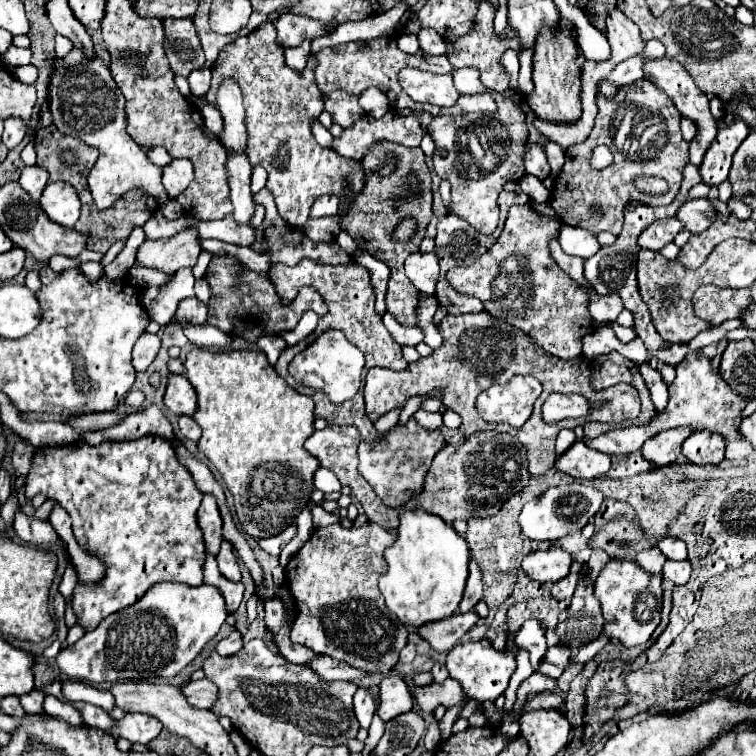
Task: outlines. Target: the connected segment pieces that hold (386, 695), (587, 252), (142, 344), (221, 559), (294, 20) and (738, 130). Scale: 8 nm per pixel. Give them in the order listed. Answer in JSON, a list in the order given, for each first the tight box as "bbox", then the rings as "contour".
[{"bbox":[378,674,412,722],"contour":[[[388,674],[380,682],[380,700],[382,704],[378,714],[384,722],[412,710],[412,694],[408,692],[406,682],[396,674]]]},{"bbox":[558,226,600,258],"contour":[[[562,226],[558,242],[566,254],[580,258],[590,258],[600,250],[600,244],[594,234],[590,234],[588,230],[578,230],[574,226]]]},{"bbox":[134,332,160,372],"contour":[[[144,332],[144,334],[138,338],[136,346],[134,346],[134,368],[136,368],[138,372],[146,370],[146,368],[152,364],[152,360],[156,358],[158,350],[160,350],[160,338],[158,338],[158,334],[148,334],[148,332]]]},{"bbox":[216,542,240,582],"contour":[[[222,542],[222,548],[220,548],[216,560],[218,560],[218,568],[220,568],[222,576],[226,576],[232,582],[240,582],[240,568],[238,568],[236,556],[232,554],[230,542]]]},{"bbox":[276,12,326,48],"contour":[[[284,12],[276,20],[278,30],[278,42],[282,42],[284,48],[298,46],[304,38],[318,38],[326,34],[326,26],[310,16],[300,16],[294,12]]]},{"bbox":[700,120,750,186],"contour":[[[718,120],[718,136],[712,142],[712,146],[708,148],[708,152],[704,154],[704,162],[700,166],[700,174],[702,174],[702,182],[708,186],[718,186],[720,182],[724,182],[728,178],[730,172],[730,164],[732,164],[732,156],[738,150],[738,146],[742,144],[742,140],[750,134],[746,130],[744,122],[734,122],[732,126],[724,128],[722,120]]]}]

